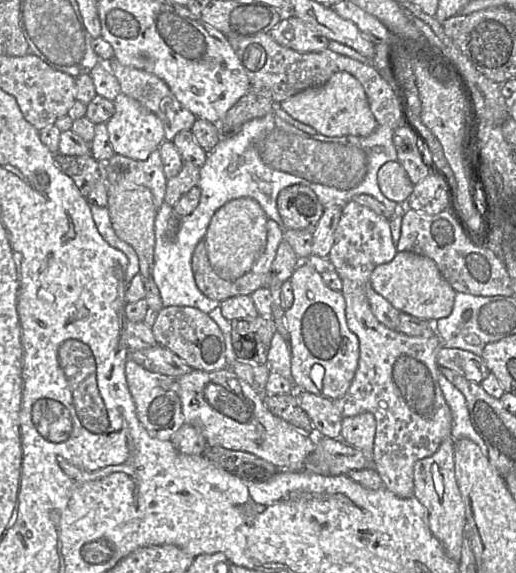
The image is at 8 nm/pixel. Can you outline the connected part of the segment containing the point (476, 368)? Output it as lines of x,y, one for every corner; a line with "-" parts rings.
442,346
437,354
437,363
475,383
481,383
490,374
481,356
459,348

